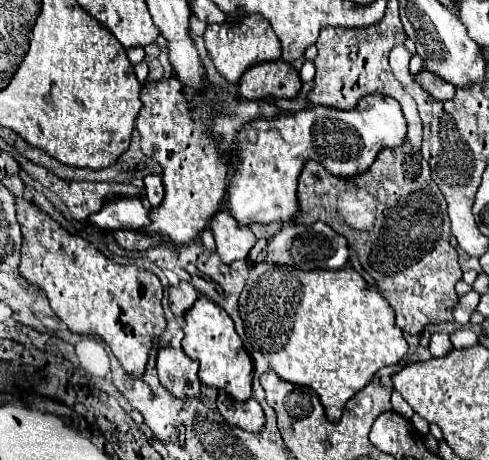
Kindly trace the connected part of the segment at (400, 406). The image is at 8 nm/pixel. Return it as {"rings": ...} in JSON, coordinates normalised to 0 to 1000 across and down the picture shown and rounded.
{"rings":[[[804,848],[800,857],[800,878],[802,889],[830,911],[838,911],[847,902],[845,889],[824,870],[822,861],[810,848]]]}

